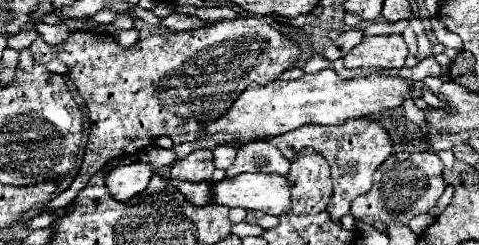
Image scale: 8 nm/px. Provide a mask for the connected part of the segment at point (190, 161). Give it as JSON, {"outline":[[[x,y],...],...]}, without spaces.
{"outline":[[[195,150],[187,158],[177,160],[171,166],[171,178],[173,180],[191,180],[191,182],[201,182],[201,180],[211,180],[215,166],[213,166],[213,152],[211,150]]]}

